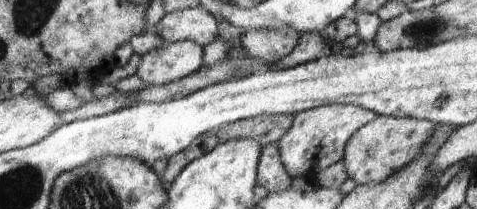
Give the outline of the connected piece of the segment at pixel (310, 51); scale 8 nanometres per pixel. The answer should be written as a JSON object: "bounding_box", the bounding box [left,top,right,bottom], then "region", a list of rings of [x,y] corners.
{"bounding_box":[269,31,326,72],"region":[[[319,31],[314,33],[303,33],[300,45],[296,47],[296,51],[288,57],[284,57],[278,63],[273,63],[269,69],[271,72],[281,70],[289,70],[302,64],[326,57],[326,53],[322,50],[325,46],[325,36],[321,36]]]}

